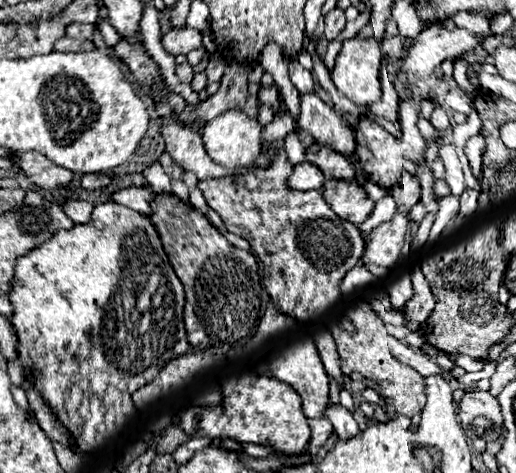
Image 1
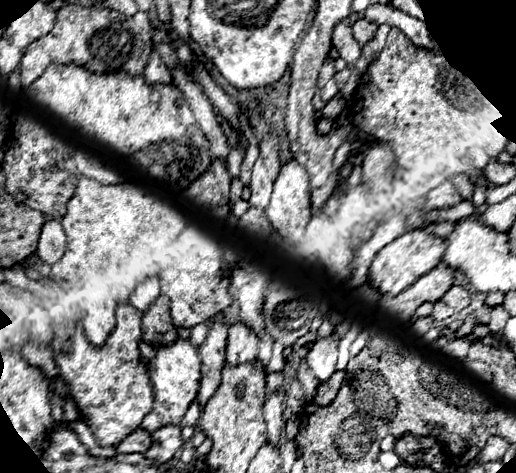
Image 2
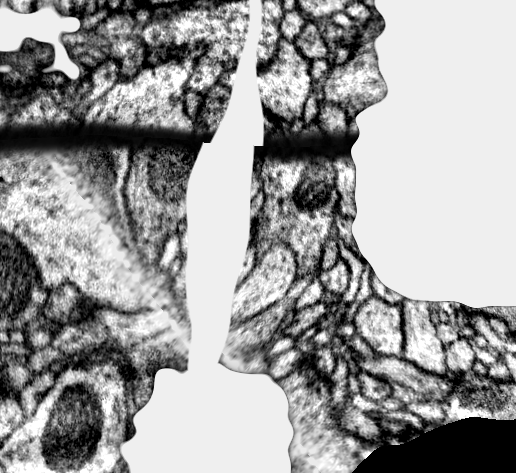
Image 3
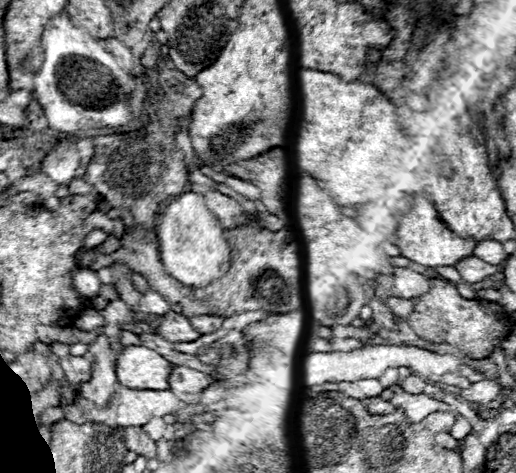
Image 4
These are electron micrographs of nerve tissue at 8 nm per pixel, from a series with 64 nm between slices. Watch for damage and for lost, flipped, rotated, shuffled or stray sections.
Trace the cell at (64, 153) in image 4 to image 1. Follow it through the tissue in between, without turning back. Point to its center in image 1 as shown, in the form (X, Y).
(181, 41)

